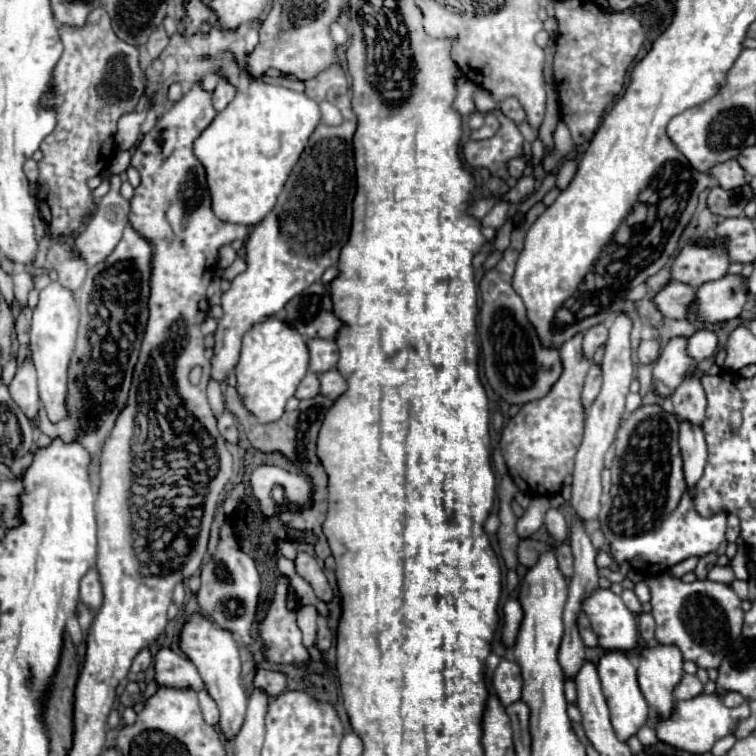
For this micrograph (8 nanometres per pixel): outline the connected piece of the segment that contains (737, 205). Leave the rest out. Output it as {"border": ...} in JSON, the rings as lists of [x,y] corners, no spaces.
{"border":[[[750,182],[742,184],[736,190],[716,190],[712,188],[708,194],[708,208],[712,214],[722,218],[734,218],[744,214],[744,206],[754,198],[754,190]]]}

